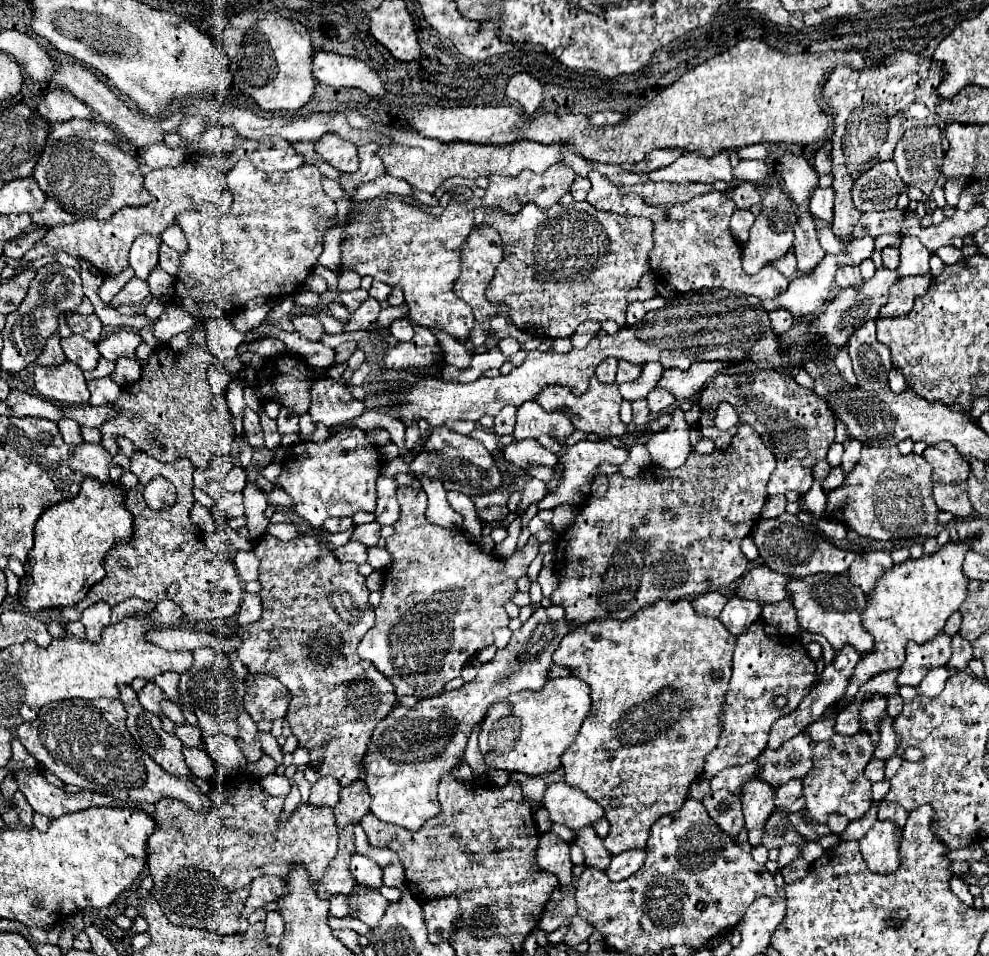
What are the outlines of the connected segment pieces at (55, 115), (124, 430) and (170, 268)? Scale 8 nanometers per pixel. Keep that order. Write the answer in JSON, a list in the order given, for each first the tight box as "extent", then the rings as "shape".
[{"extent":[37,90,93,122],"shape":[[[69,90],[49,92],[37,110],[49,122],[67,122],[73,118],[91,120],[91,114],[93,114],[93,108],[81,102],[79,98],[75,98]]]},{"extent":[99,344,233,470],"shape":[[[163,344],[163,348],[153,350],[153,354],[141,362],[141,368],[141,378],[131,386],[123,386],[121,396],[111,404],[117,414],[99,426],[103,436],[101,446],[111,456],[117,454],[119,436],[129,438],[141,452],[147,452],[159,462],[189,458],[199,470],[209,468],[211,456],[229,454],[233,442],[233,416],[227,408],[227,400],[209,390],[205,376],[207,366],[201,362],[201,350],[191,346],[175,352]]]},{"extent":[159,244,179,276],"shape":[[[161,244],[161,250],[159,250],[159,266],[167,272],[167,274],[171,274],[171,276],[175,276],[177,272],[179,272],[179,254],[173,250],[173,248],[169,248],[167,244]]]}]

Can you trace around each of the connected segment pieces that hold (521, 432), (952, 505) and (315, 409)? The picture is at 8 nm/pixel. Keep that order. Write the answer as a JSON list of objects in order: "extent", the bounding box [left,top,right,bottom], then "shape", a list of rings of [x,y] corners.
[{"extent":[513,400,573,442],"shape":[[[535,400],[521,404],[517,410],[517,424],[513,430],[515,440],[539,438],[541,434],[557,432],[559,442],[565,442],[573,432],[571,420],[567,420],[567,412],[543,412]]]},{"extent":[923,442,973,518],"shape":[[[945,442],[935,448],[927,448],[923,458],[933,466],[933,498],[943,512],[955,514],[955,518],[969,518],[973,506],[967,498],[969,464],[959,460],[955,448]]]},{"extent":[309,378,365,428],"shape":[[[333,378],[317,380],[311,390],[309,414],[313,422],[321,422],[327,428],[355,420],[363,410],[365,406],[351,396],[347,386],[335,382]]]}]

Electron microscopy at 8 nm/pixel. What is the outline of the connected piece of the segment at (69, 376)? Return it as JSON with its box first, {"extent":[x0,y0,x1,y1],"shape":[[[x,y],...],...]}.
{"extent":[33,362,89,406],"shape":[[[63,362],[59,366],[47,366],[47,368],[35,366],[33,380],[35,380],[35,390],[51,402],[77,406],[77,404],[87,404],[89,400],[87,382],[77,364]]]}

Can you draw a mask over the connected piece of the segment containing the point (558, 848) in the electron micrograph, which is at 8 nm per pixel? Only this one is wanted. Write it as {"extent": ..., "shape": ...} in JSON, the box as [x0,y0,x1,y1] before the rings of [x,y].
{"extent":[537,842,573,888],"shape":[[[559,842],[559,844],[551,844],[551,846],[539,846],[537,848],[537,864],[545,872],[555,874],[563,888],[571,884],[573,864],[571,864],[571,858],[569,858],[569,844]]]}

